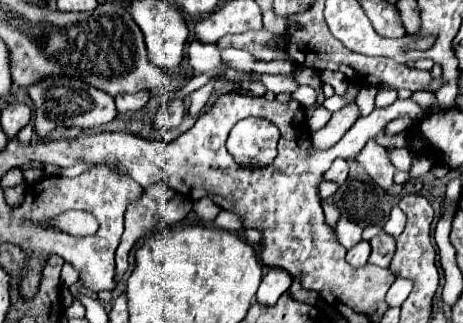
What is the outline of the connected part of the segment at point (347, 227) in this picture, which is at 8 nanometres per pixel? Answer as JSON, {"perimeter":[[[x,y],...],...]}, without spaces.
{"perimeter":[[[339,217],[333,233],[335,233],[335,239],[337,239],[345,249],[351,249],[353,245],[359,243],[361,231],[363,231],[363,229],[361,229],[357,223],[349,221],[347,217]]]}

